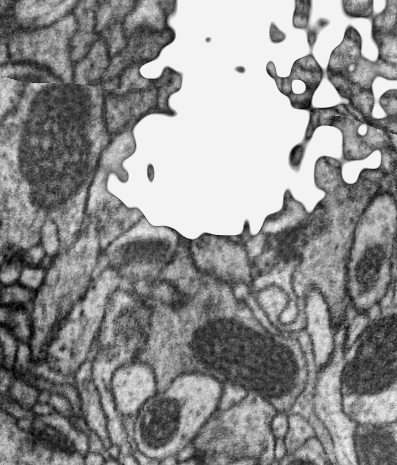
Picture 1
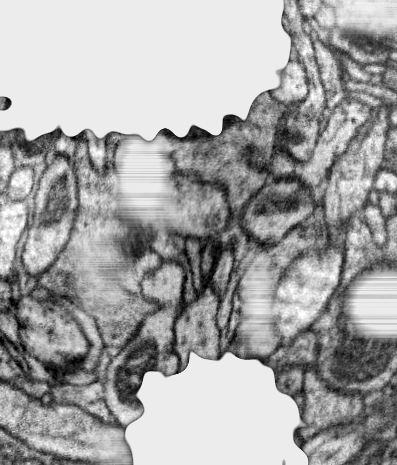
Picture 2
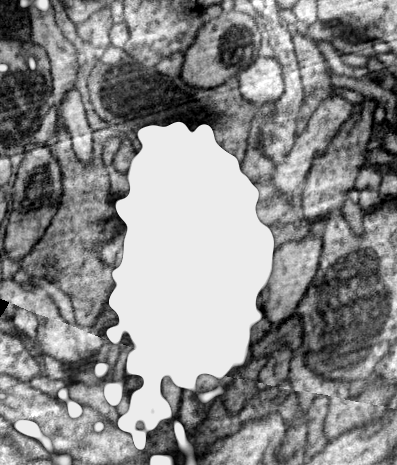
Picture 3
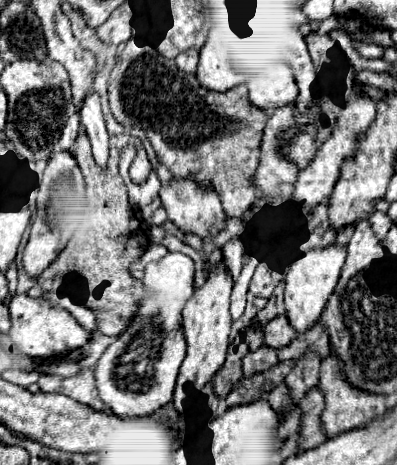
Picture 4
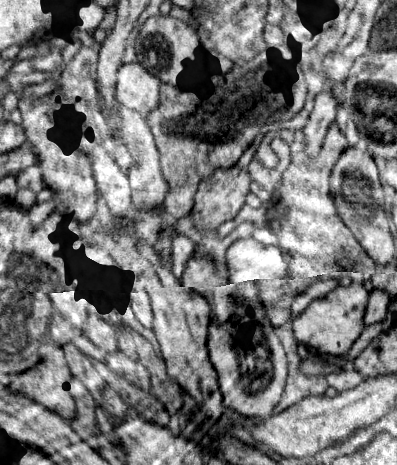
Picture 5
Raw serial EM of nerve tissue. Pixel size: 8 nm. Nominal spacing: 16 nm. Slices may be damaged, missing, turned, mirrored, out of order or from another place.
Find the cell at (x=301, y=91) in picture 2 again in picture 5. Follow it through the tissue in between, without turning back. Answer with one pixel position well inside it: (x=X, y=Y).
(x=134, y=89)

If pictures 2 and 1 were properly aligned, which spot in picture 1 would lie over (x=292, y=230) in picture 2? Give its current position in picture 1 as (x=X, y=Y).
(x=129, y=228)

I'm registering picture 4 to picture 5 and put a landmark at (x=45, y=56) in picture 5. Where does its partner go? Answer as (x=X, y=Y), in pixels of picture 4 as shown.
(x=366, y=41)

